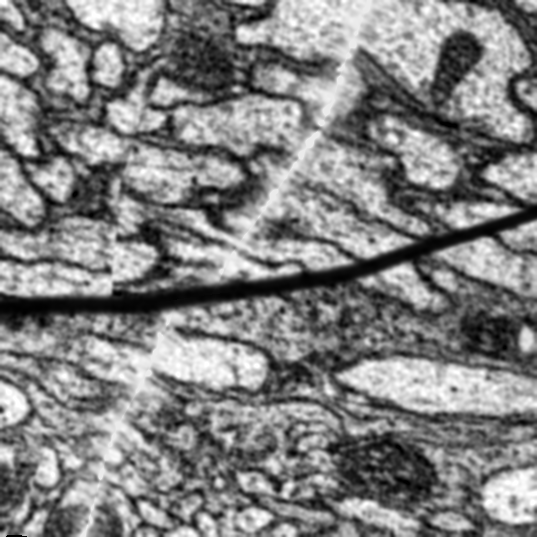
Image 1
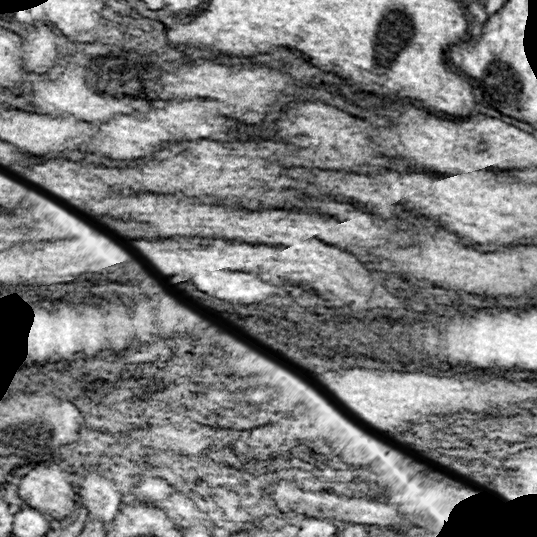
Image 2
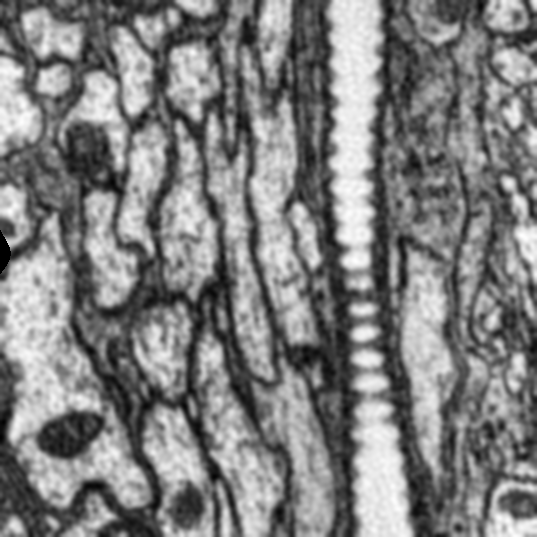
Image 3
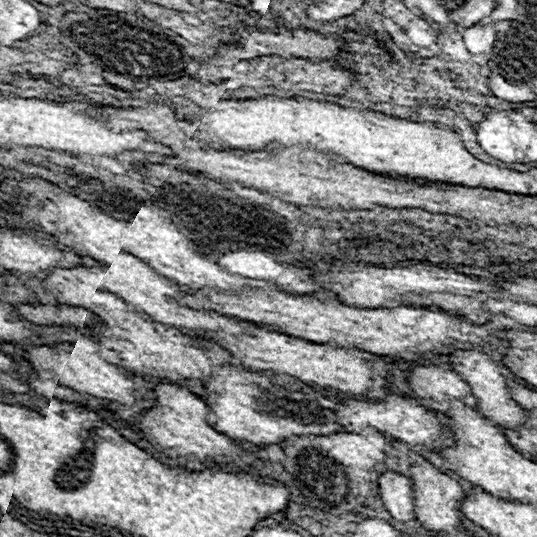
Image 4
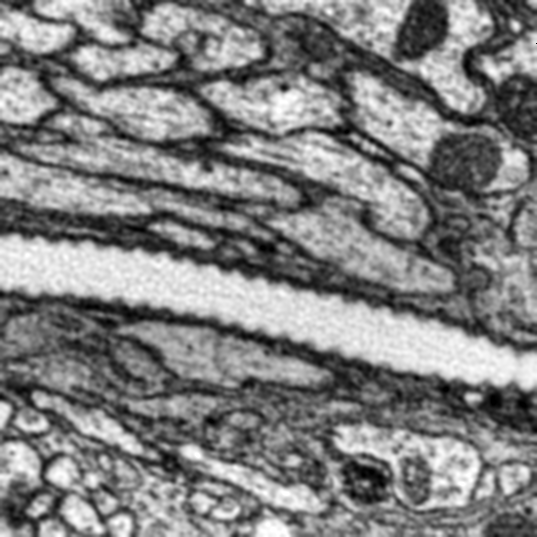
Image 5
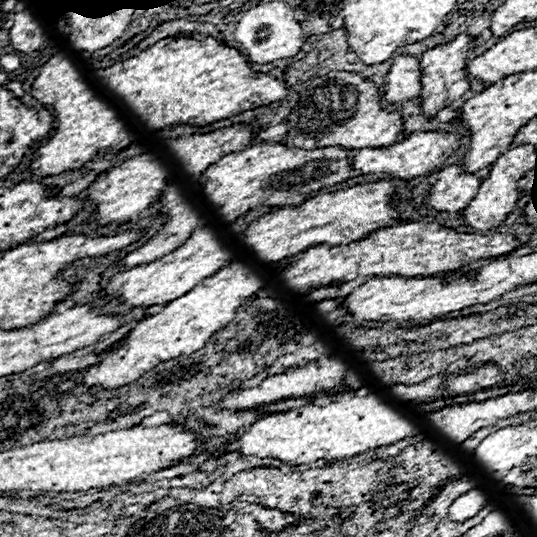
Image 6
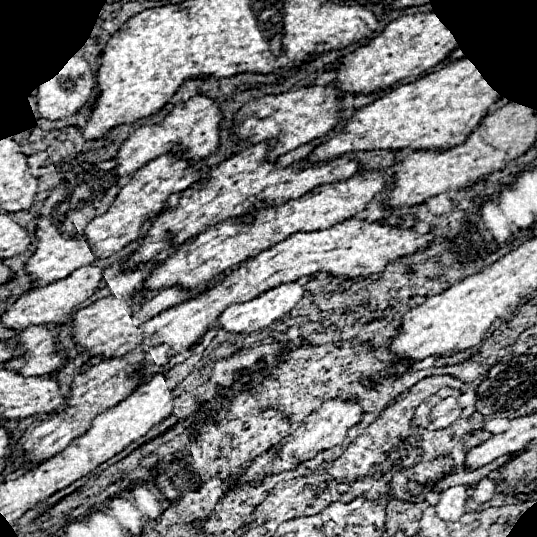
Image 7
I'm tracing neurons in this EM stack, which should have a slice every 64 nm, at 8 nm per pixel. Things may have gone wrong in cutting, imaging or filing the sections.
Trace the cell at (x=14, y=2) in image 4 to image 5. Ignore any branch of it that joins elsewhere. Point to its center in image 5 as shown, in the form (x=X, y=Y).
(x=439, y=471)

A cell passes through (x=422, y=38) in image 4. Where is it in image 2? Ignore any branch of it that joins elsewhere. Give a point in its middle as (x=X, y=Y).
(x=149, y=488)

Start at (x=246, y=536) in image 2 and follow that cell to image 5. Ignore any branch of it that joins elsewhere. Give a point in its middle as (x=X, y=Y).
(x=107, y=504)

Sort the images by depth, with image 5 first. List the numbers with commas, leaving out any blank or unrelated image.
5, 3, 2, 7, 1, 6, 4

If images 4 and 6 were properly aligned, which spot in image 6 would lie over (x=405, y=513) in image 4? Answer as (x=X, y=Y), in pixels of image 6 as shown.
(x=407, y=68)

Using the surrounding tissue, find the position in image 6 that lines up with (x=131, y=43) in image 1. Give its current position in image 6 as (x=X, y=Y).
(x=383, y=52)

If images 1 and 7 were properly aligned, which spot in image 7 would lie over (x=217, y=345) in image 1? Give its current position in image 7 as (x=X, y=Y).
(x=318, y=411)

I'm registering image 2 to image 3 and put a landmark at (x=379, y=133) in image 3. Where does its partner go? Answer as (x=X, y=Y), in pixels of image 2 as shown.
(x=164, y=344)

